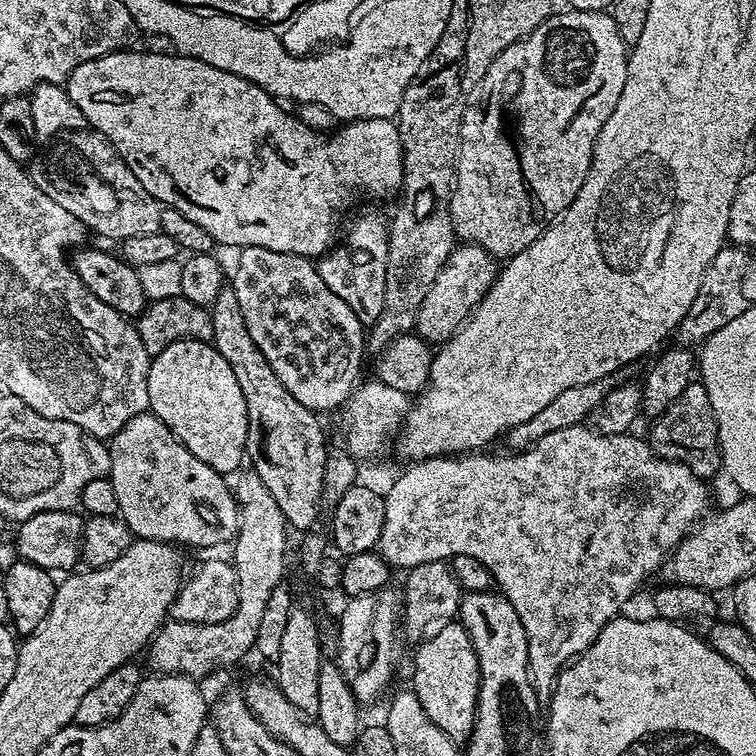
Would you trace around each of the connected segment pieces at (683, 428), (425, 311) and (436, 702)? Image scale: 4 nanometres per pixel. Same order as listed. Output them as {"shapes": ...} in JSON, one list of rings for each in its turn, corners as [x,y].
{"shapes":[[[[688,384],[686,390],[682,390],[682,394],[678,394],[678,398],[674,398],[668,409],[655,417],[651,424],[652,429],[646,433],[646,439],[662,459],[678,462],[701,478],[709,478],[721,471],[716,419],[703,384]]],[[[461,243],[453,247],[448,261],[442,266],[442,270],[438,270],[438,278],[434,278],[434,286],[430,286],[422,306],[418,306],[415,335],[421,340],[427,340],[432,346],[444,344],[480,305],[497,275],[497,261],[477,244]]],[[[449,622],[437,628],[417,648],[420,649],[416,652],[416,669],[412,672],[411,691],[415,692],[418,702],[422,702],[422,710],[430,714],[430,722],[434,722],[438,730],[457,742],[467,741],[476,724],[476,703],[480,697],[480,663],[468,631],[459,622]]]]}

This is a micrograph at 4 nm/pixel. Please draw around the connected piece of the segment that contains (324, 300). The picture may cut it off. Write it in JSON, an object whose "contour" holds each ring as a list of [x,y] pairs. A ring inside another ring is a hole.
{"contour":[[[265,248],[239,249],[236,260],[236,273],[231,273],[230,286],[238,298],[238,306],[242,306],[242,318],[246,318],[246,330],[250,330],[250,338],[254,338],[258,350],[266,354],[266,362],[278,374],[278,382],[302,402],[312,412],[325,414],[333,408],[339,409],[352,394],[354,385],[361,379],[360,363],[366,357],[366,328],[360,320],[322,282],[320,272],[315,263],[307,256],[282,254]],[[344,372],[344,380],[336,380]]]}

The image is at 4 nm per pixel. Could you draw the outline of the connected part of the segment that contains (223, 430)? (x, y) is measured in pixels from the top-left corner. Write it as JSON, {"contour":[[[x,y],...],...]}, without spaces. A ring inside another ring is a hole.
{"contour":[[[175,340],[151,357],[148,407],[194,458],[206,462],[215,472],[232,474],[243,465],[240,463],[245,463],[248,446],[246,398],[242,398],[230,362],[226,362],[211,343]]]}

